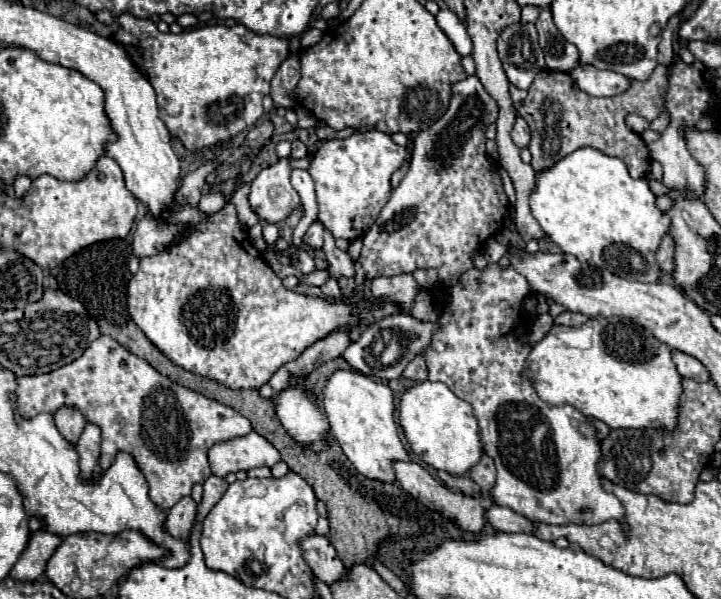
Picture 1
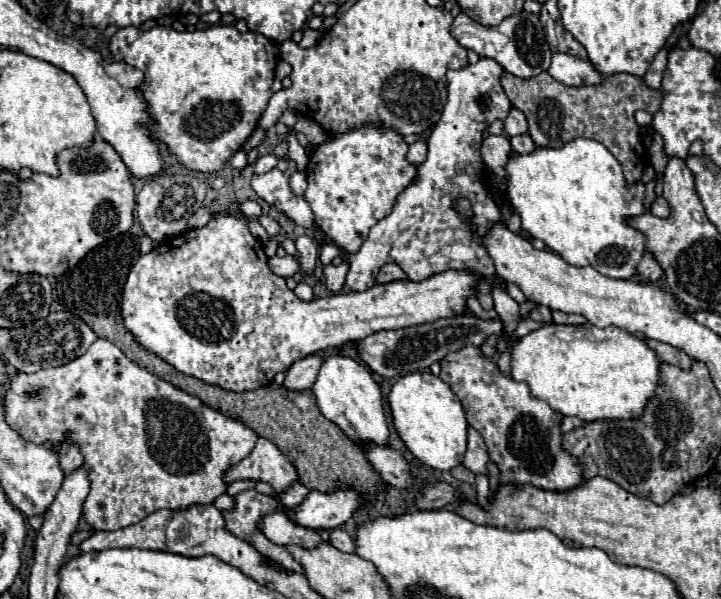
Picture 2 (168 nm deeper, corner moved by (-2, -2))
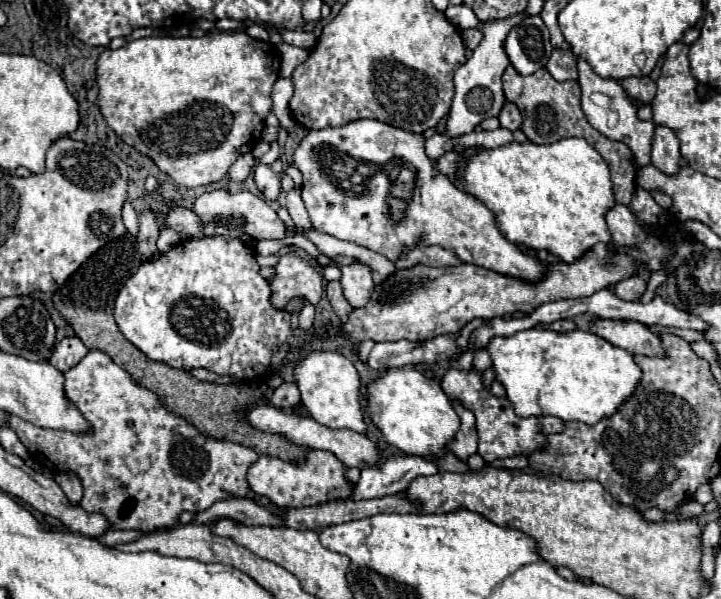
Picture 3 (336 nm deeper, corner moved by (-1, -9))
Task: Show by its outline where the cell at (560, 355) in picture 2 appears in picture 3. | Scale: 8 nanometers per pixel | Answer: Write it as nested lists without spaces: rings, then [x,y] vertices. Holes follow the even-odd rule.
[[[525,329],[511,337],[493,337],[487,343],[485,351],[493,361],[495,379],[505,387],[505,393],[509,391],[507,399],[511,401],[519,417],[553,415],[563,421],[583,421],[591,425],[607,415],[613,415],[619,403],[631,397],[635,383],[639,383],[641,379],[641,371],[631,353],[611,345],[591,331],[581,329],[575,329],[571,333],[557,333],[551,329]]]

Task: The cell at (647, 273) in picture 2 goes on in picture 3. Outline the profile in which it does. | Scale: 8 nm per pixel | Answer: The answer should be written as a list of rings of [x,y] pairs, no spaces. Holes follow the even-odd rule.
[[[633,275],[633,277],[629,277],[629,279],[619,281],[619,283],[615,285],[613,293],[615,293],[619,299],[623,299],[623,301],[639,301],[639,297],[641,297],[643,291],[645,291],[645,287],[647,287],[647,283],[645,283],[639,275]]]

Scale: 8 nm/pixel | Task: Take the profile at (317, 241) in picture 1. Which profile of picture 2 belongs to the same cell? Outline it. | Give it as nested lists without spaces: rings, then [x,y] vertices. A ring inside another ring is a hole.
[[[310,236],[296,238],[296,248],[298,248],[298,262],[302,274],[314,274],[318,264],[318,244],[314,242],[314,238]]]

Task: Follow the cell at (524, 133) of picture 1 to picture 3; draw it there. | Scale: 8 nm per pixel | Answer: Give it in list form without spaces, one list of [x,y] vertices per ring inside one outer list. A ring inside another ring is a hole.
[[[509,101],[503,105],[503,109],[501,109],[501,113],[499,113],[497,119],[501,121],[501,127],[505,127],[505,129],[509,129],[509,131],[519,129],[521,123],[523,123],[517,105],[515,105],[515,103],[509,103]]]

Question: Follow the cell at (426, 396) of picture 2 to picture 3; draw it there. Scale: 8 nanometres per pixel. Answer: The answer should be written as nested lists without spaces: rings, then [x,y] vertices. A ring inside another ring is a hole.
[[[415,365],[387,369],[379,379],[371,381],[367,385],[367,413],[373,425],[383,433],[383,439],[407,455],[435,451],[435,457],[439,457],[443,455],[447,439],[459,429],[459,417],[441,385],[425,377]]]

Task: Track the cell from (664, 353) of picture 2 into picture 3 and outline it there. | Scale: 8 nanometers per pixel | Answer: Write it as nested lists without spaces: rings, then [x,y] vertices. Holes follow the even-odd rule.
[[[595,319],[591,321],[591,331],[611,345],[629,351],[631,355],[663,355],[659,337],[641,323]]]

